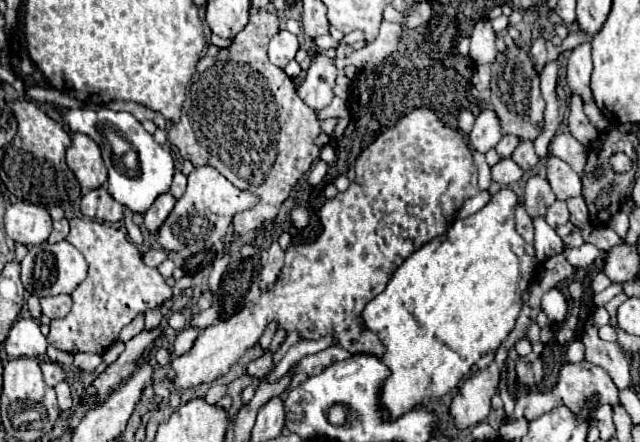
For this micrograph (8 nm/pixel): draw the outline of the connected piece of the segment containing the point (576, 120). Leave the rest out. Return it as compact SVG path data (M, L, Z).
M572 95L572 103L570 103L570 115L568 115L568 131L584 145L588 147L590 143L594 143L598 139L598 131L596 127L588 121L588 117L582 111L582 101L578 97Z

